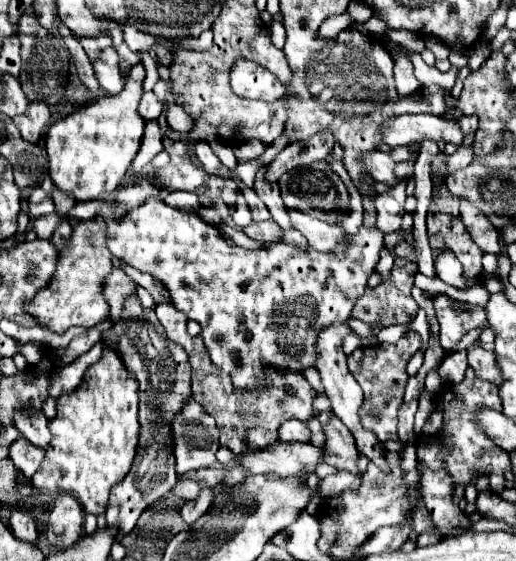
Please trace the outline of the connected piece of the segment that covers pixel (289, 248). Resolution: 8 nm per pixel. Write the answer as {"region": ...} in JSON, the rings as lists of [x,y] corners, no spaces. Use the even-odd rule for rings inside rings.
{"region":[[[149,197],[143,205],[131,209],[121,221],[115,221],[115,219],[113,219],[113,211],[115,211],[115,203],[103,203],[103,201],[77,203],[77,207],[71,209],[69,217],[77,217],[77,219],[95,219],[95,217],[101,217],[101,219],[105,219],[105,223],[107,223],[107,247],[109,247],[109,251],[111,251],[117,259],[129,263],[131,267],[135,267],[135,269],[139,269],[139,271],[145,271],[145,273],[151,273],[151,275],[155,275],[157,279],[161,279],[161,283],[167,287],[167,291],[169,291],[169,295],[171,295],[173,305],[175,305],[177,309],[185,311],[185,315],[187,315],[189,319],[197,321],[197,323],[201,325],[201,337],[205,339],[205,345],[207,345],[207,349],[209,349],[211,361],[213,361],[219,369],[223,369],[225,373],[231,375],[235,389],[255,389],[255,387],[259,387],[259,385],[263,383],[263,379],[265,379],[263,371],[265,371],[267,365],[273,365],[273,367],[277,367],[277,369],[291,369],[291,371],[301,371],[303,367],[313,367],[313,365],[315,365],[315,359],[317,359],[315,341],[317,341],[319,331],[323,329],[323,325],[331,325],[331,323],[337,323],[337,321],[339,321],[339,323],[345,323],[345,321],[351,317],[353,305],[355,305],[357,297],[363,295],[363,291],[367,289],[367,281],[369,281],[371,273],[373,273],[375,267],[377,267],[377,259],[379,259],[381,249],[385,247],[383,233],[381,233],[375,225],[365,225],[365,223],[363,223],[363,225],[359,227],[359,231],[347,239],[347,245],[339,245],[335,251],[329,251],[329,253],[321,253],[321,251],[303,251],[303,249],[299,249],[299,247],[295,247],[295,245],[285,245],[285,243],[271,243],[271,245],[267,245],[267,247],[263,247],[263,249],[259,249],[259,251],[247,251],[247,249],[243,249],[243,247],[235,247],[235,245],[231,247],[231,245],[225,241],[225,237],[221,235],[221,231],[219,231],[215,225],[209,225],[209,223],[201,221],[199,215],[195,215],[195,213],[185,213],[185,211],[179,211],[179,209],[173,209],[173,207],[169,207],[169,205],[167,205],[163,199],[159,199],[159,197]]]}

